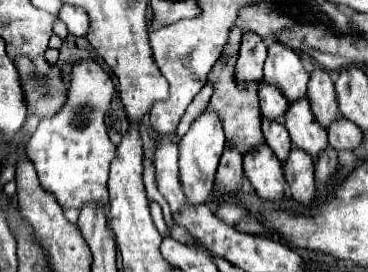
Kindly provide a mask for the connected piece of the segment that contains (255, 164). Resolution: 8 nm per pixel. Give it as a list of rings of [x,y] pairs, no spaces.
[[[263,144],[245,152],[243,170],[251,180],[255,192],[265,200],[279,200],[285,192],[283,168],[275,152]]]

